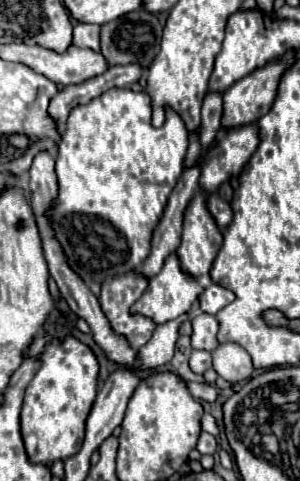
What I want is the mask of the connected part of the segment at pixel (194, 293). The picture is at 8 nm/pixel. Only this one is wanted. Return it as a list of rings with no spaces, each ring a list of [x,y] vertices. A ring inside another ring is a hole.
[[[170,254],[162,266],[162,270],[148,282],[146,292],[134,302],[132,306],[132,314],[140,314],[146,318],[152,318],[154,324],[166,324],[182,314],[186,314],[190,310],[190,306],[198,300],[198,296],[202,294],[202,286],[196,282],[196,278],[184,274],[180,270],[180,262],[176,254]]]

